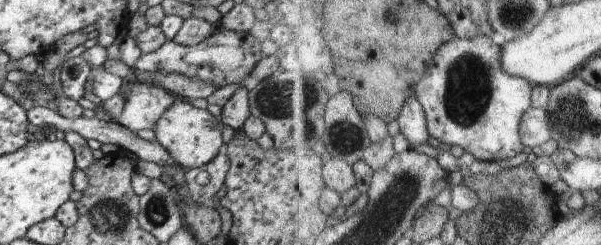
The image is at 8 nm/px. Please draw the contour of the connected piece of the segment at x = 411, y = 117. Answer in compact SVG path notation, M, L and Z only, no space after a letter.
M415 94L415 98L411 100L406 107L403 108L403 116L400 116L402 130L413 145L425 144L431 140L431 129L429 128L429 115L423 100Z

